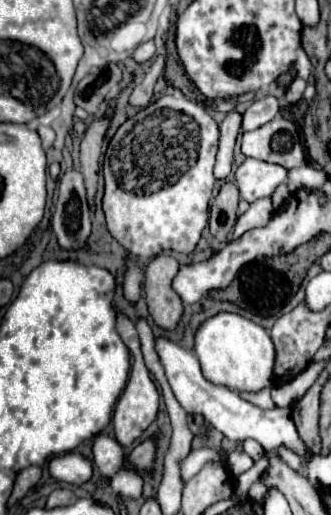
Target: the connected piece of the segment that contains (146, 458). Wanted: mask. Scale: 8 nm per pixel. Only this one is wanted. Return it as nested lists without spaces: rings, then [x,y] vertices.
[[[147,440],[147,442],[139,444],[139,446],[131,452],[129,460],[131,460],[133,466],[137,466],[137,468],[153,468],[153,456],[155,456],[155,442],[153,442],[153,440]]]

